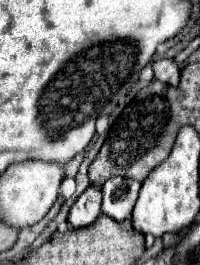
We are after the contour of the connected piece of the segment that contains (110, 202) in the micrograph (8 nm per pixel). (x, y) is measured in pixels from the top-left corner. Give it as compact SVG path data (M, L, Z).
M122 176L108 178L102 186L102 194L104 194L102 212L118 222L128 220L138 200L138 192L140 192L138 180L128 180Z

